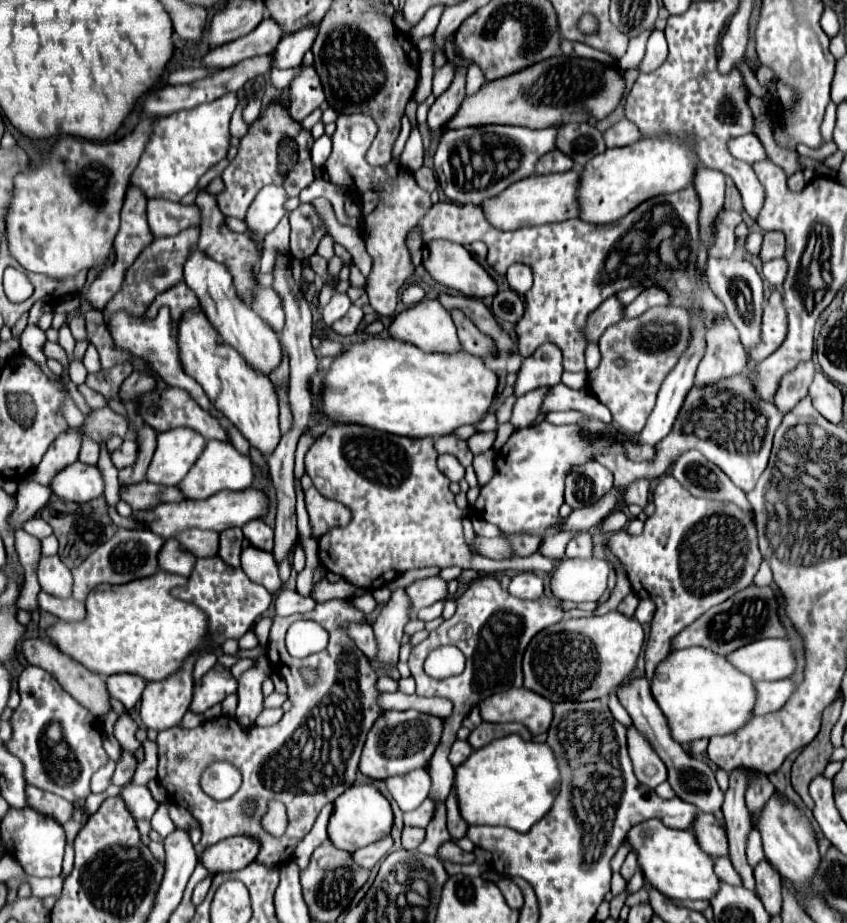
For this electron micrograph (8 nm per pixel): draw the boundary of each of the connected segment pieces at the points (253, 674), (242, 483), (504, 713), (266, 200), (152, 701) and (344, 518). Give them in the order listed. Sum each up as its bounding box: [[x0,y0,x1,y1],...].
[[237,655,271,727],[177,441,253,499],[479,687,553,735],[243,185,287,237],[141,653,203,731],[305,489,349,541]]

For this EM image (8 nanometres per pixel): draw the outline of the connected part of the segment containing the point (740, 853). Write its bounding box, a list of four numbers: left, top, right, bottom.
[723,767,757,895]

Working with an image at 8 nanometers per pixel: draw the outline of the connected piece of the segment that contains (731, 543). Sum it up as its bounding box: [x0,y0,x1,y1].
[609,475,763,679]

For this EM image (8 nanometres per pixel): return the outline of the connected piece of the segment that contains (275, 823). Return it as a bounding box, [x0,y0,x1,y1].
[262,801,287,836]

